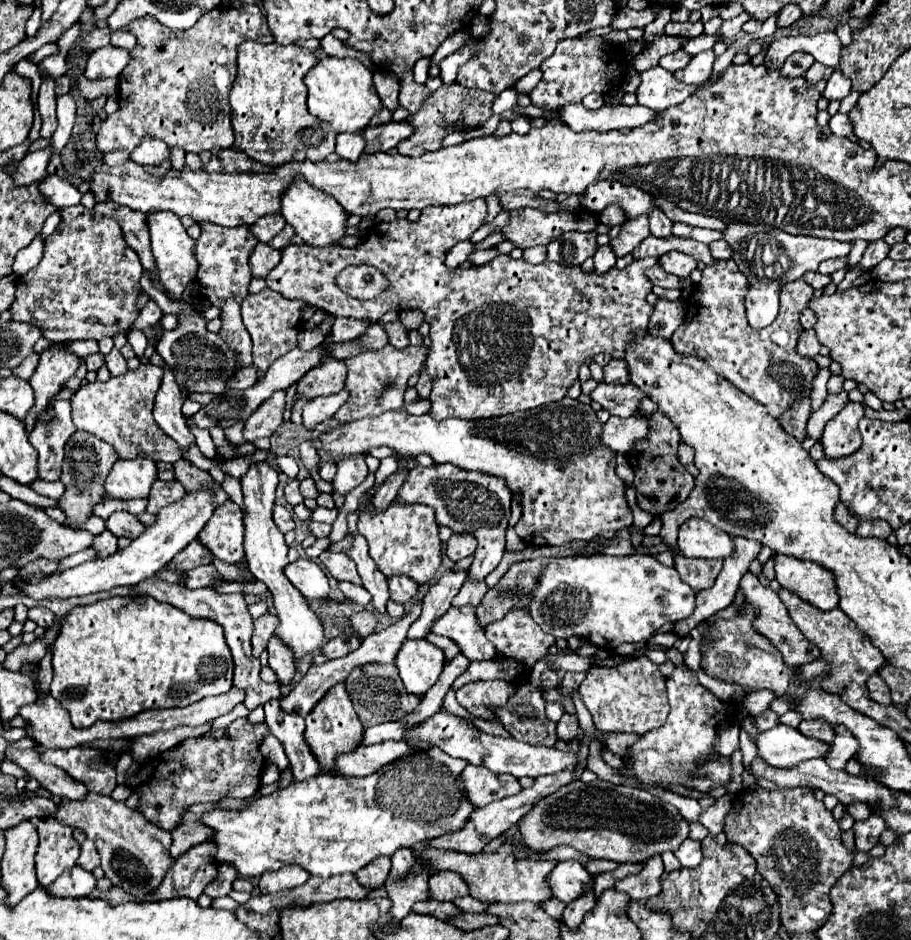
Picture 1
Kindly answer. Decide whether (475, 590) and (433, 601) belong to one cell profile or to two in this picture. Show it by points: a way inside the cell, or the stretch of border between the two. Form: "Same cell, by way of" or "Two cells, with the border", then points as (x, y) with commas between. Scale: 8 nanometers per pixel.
Two cells, with the border (454, 604), (453, 599), (458, 595), (460, 588), (465, 584), (465, 579), (467, 578), (468, 574)

